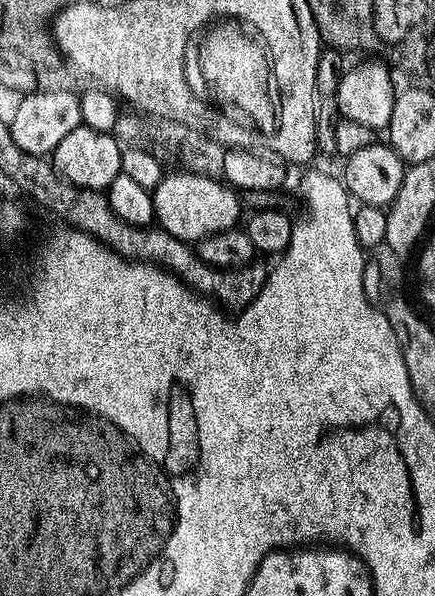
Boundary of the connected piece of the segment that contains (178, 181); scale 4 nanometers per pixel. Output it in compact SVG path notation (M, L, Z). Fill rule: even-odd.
M167 173L152 192L154 221L164 232L176 236L181 242L196 244L204 236L232 230L239 225L244 209L239 195L225 181L208 174L181 173Z

